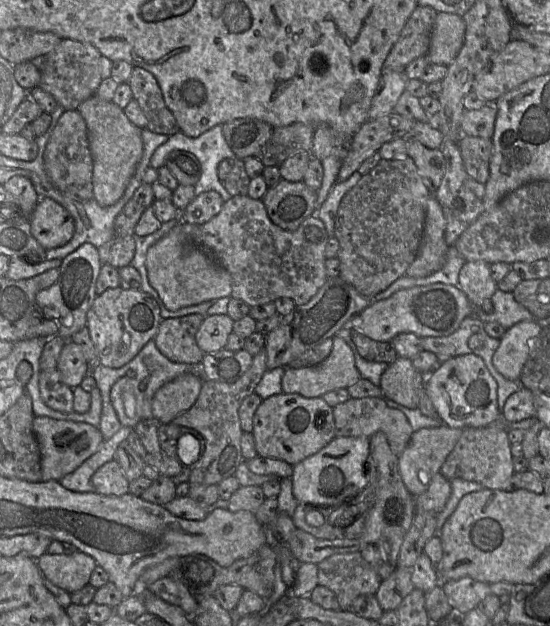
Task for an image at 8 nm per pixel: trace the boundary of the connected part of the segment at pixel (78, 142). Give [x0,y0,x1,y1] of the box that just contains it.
[44,110,93,200]

